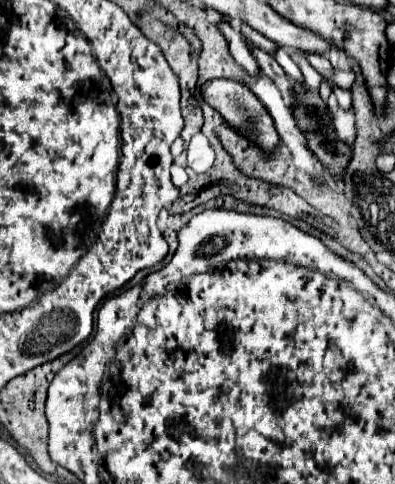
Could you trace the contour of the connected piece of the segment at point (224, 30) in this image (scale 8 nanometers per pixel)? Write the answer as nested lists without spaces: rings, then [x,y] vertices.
[[[219,20],[219,22],[217,22],[217,28],[219,28],[221,34],[225,36],[233,60],[235,60],[249,76],[259,78],[259,76],[261,76],[261,68],[257,66],[257,60],[255,60],[255,56],[251,54],[251,48],[249,48],[247,40],[243,38],[243,34],[241,34],[239,30],[235,30],[235,28],[233,28],[229,22],[225,22],[225,20]]]

